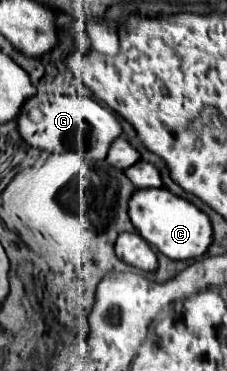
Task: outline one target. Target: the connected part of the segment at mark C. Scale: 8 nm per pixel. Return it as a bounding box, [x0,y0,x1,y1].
[129,187,211,259]

